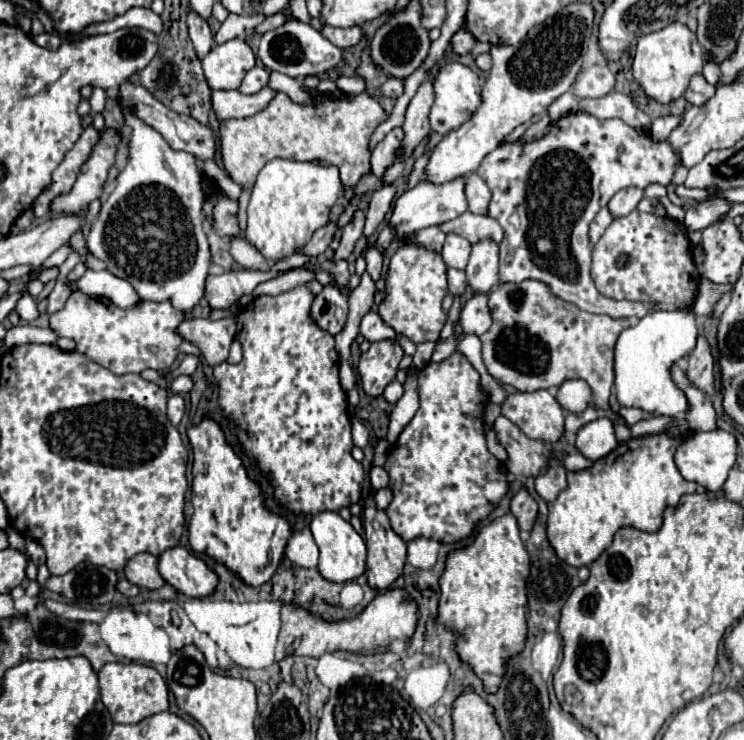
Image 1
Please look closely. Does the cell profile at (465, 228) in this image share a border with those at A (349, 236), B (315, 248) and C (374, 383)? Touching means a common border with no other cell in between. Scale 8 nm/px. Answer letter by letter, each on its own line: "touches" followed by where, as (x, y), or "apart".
A: apart
B: apart
C: apart

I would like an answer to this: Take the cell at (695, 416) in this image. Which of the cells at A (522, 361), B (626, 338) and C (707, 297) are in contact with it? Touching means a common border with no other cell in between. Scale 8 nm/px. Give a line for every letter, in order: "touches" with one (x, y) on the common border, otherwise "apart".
A: apart
B: touches (683, 393)
C: apart

